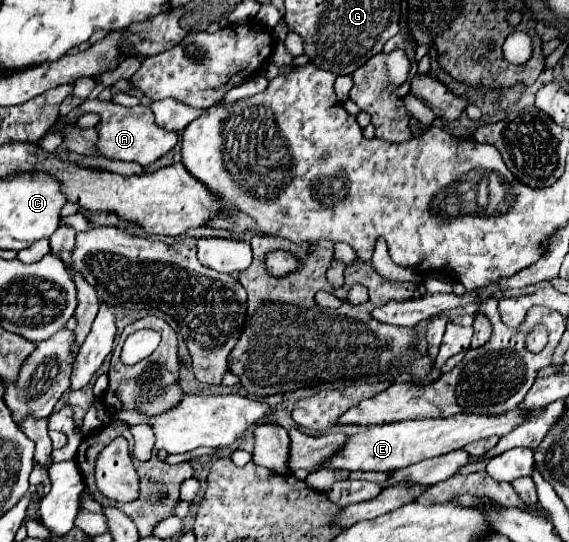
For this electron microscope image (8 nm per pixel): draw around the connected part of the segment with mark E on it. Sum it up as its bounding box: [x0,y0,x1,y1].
[327,406,529,472]

